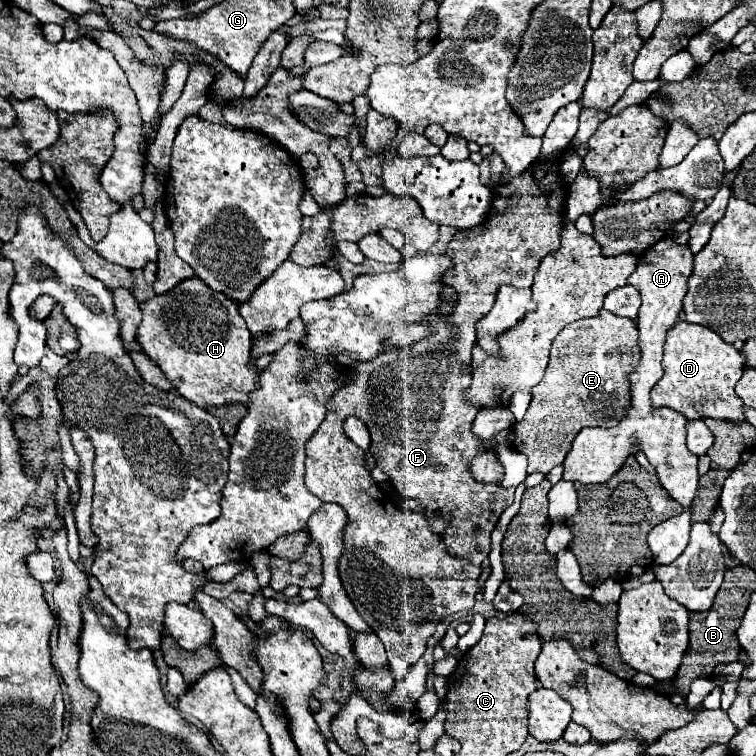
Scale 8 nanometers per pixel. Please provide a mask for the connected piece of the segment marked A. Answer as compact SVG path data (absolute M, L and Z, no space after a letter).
M667 236L665 240L659 240L653 250L645 252L639 256L639 264L637 270L627 278L627 284L635 286L641 294L641 308L639 308L639 318L637 318L637 328L639 328L639 348L641 348L641 358L639 364L635 366L633 372L629 372L629 390L631 390L631 404L625 412L625 416L621 418L621 422L613 428L583 428L573 442L571 452L567 454L563 468L563 480L571 480L571 482L581 482L581 484L605 484L615 472L619 472L625 464L625 460L637 452L643 452L647 456L647 460L651 462L651 466L657 470L659 482L661 486L671 494L671 498L675 498L681 506L691 506L691 502L695 500L697 488L699 488L699 474L697 474L697 456L693 452L689 452L689 448L685 446L685 436L687 436L687 418L681 412L669 410L669 408L653 408L651 406L651 390L653 386L663 378L663 346L665 346L665 336L667 332L679 322L679 314L683 312L683 298L687 294L687 280L693 272L693 252L687 246L677 244L671 236Z

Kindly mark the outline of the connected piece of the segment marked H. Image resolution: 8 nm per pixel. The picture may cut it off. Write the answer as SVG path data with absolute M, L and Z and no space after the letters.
M189 278L167 294L155 296L153 300L141 304L141 312L143 322L137 330L137 342L145 354L157 362L157 366L165 372L183 398L191 400L199 408L249 404L251 392L259 388L259 372L251 364L251 332L247 330L247 324L233 300L213 292L211 288L205 288L205 284L201 284L197 278Z

